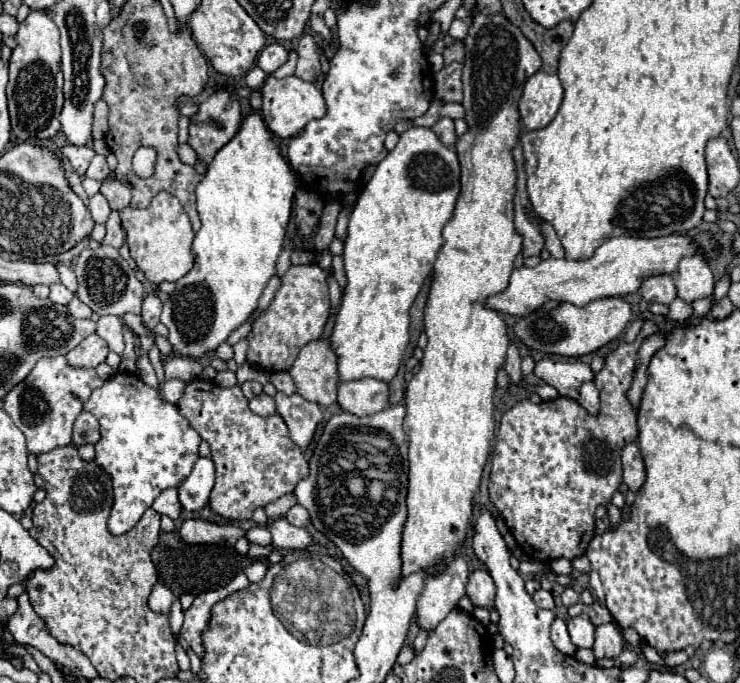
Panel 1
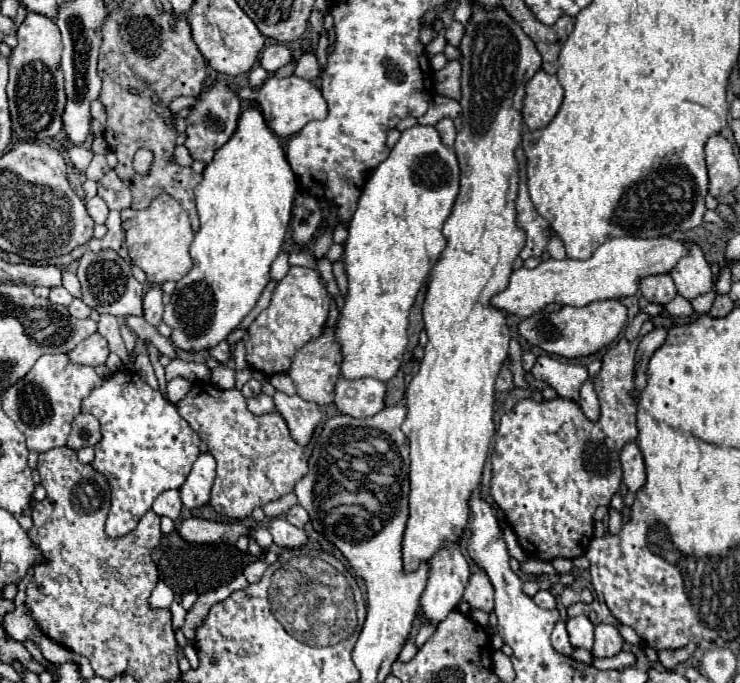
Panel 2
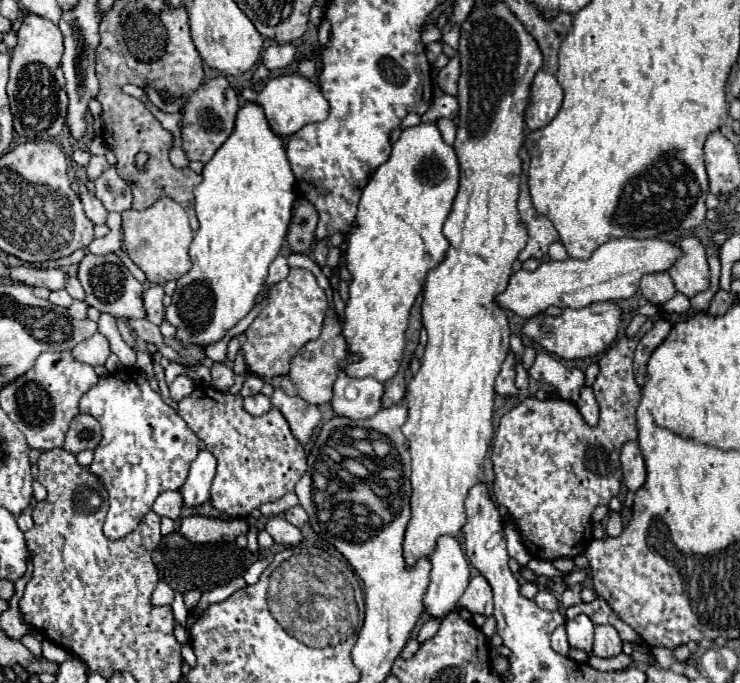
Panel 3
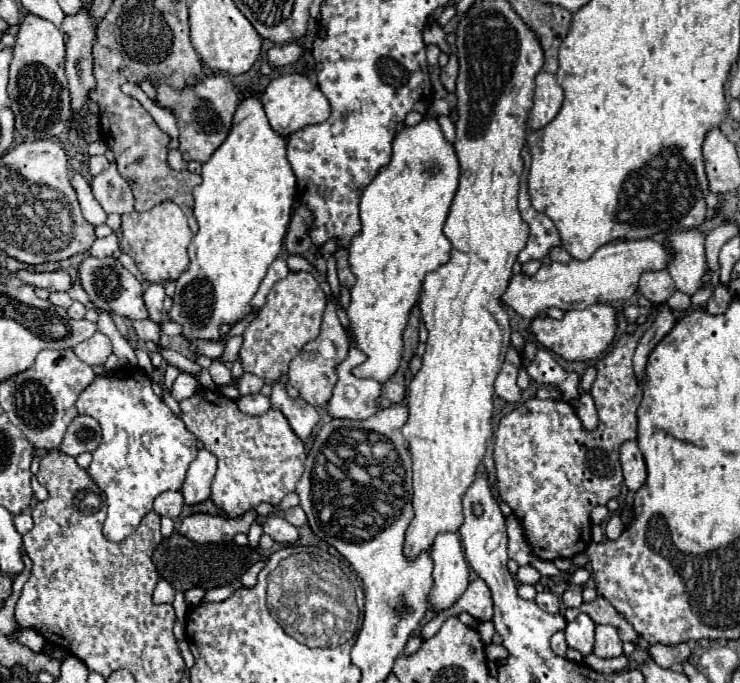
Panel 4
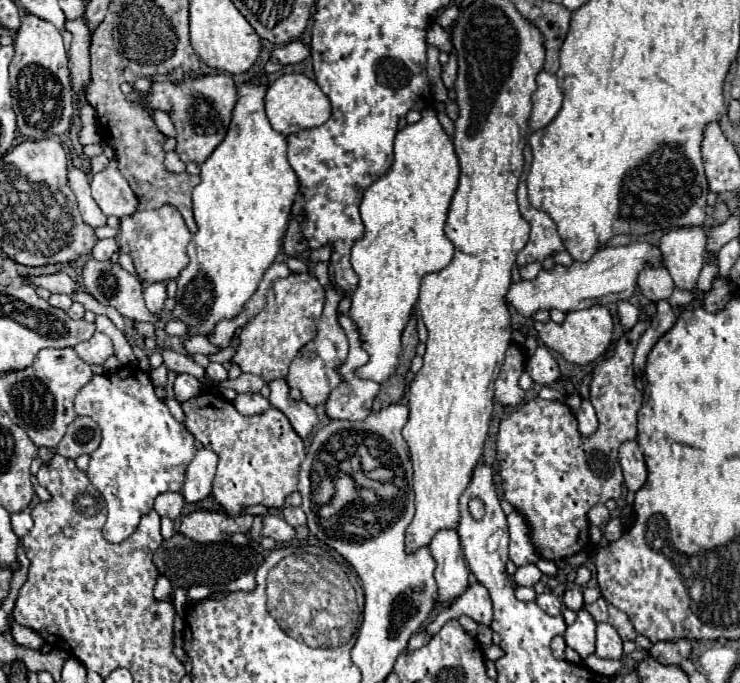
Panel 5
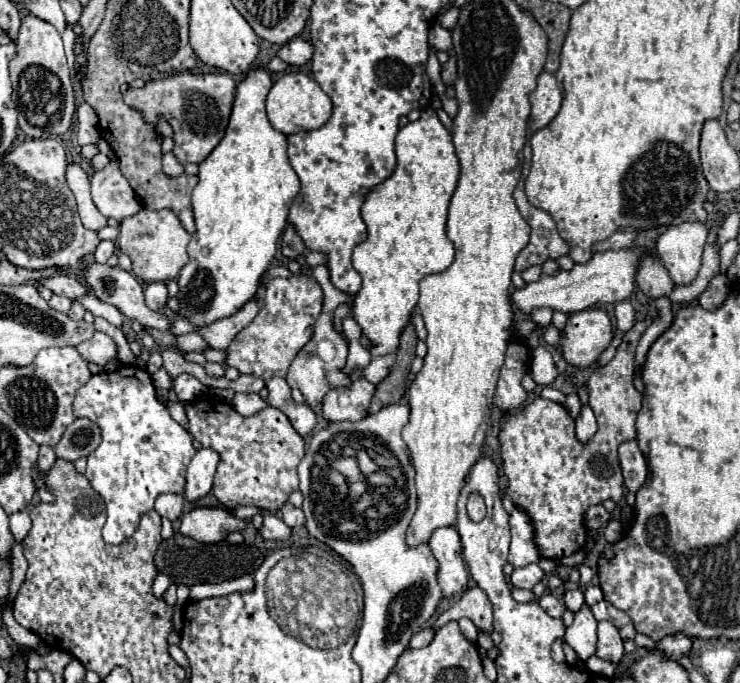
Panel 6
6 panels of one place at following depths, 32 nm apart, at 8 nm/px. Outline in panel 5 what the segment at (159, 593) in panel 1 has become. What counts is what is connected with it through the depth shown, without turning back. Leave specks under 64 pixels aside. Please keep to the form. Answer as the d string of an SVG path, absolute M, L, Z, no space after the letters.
M160 576L160 578L156 580L156 586L154 586L154 598L156 598L156 600L168 600L170 592L172 592L170 580L168 580L166 576Z

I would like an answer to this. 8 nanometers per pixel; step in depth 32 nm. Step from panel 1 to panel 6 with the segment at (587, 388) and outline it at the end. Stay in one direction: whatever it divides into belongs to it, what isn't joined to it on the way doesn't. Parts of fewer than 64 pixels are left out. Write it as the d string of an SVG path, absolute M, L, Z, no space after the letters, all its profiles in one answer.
M586 404L586 406L582 406L582 410L576 418L576 438L582 444L586 444L594 434L596 434L596 418L594 418L590 406Z

